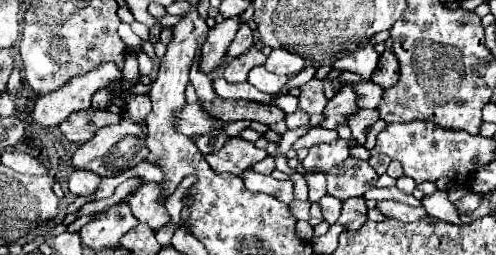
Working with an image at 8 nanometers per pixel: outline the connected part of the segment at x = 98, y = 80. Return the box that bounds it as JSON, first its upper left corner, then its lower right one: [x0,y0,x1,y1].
[31,62,121,128]

